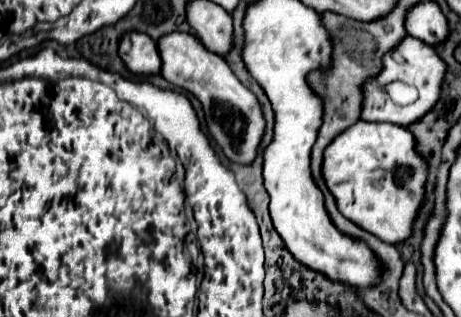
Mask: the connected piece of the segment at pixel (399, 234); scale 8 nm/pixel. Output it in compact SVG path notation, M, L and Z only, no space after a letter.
M361 121L347 127L343 133L333 139L323 153L323 179L329 187L329 191L335 197L337 209L341 215L345 215L355 225L363 227L365 231L373 233L375 237L387 241L387 243L399 243L411 235L411 225L415 219L415 213L423 201L423 185L427 179L427 165L419 155L415 155L415 139L411 139L411 133L395 123L367 123Z

